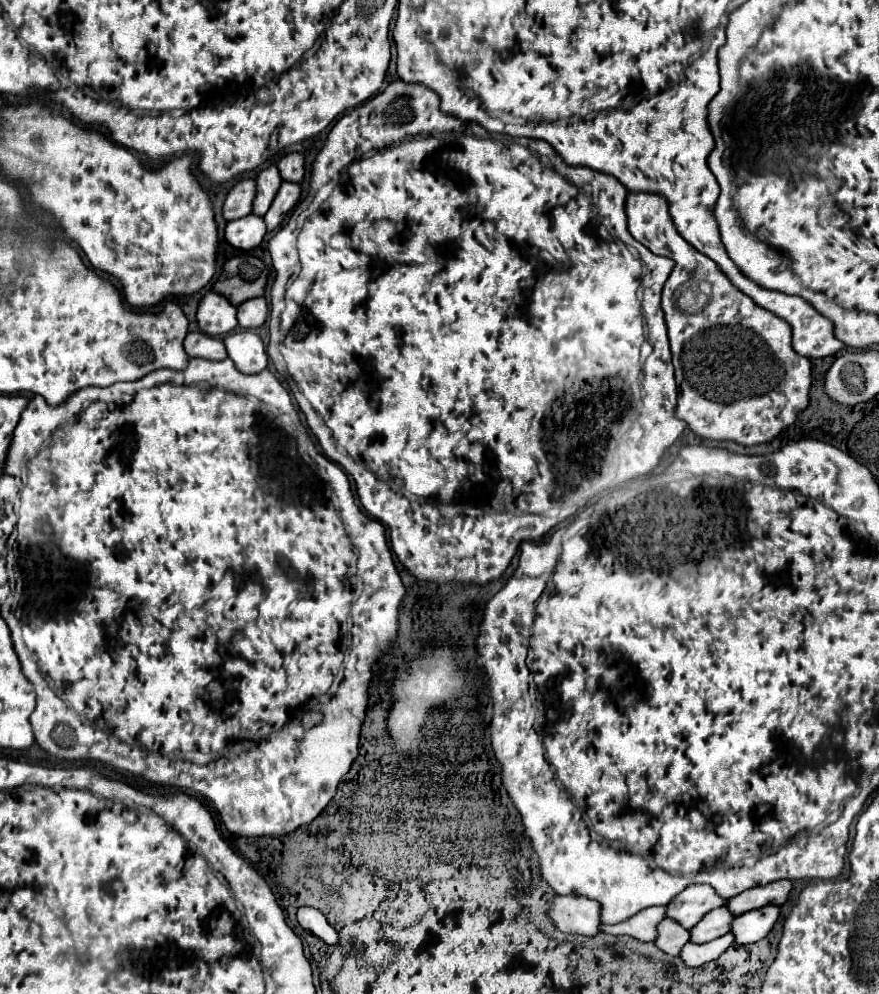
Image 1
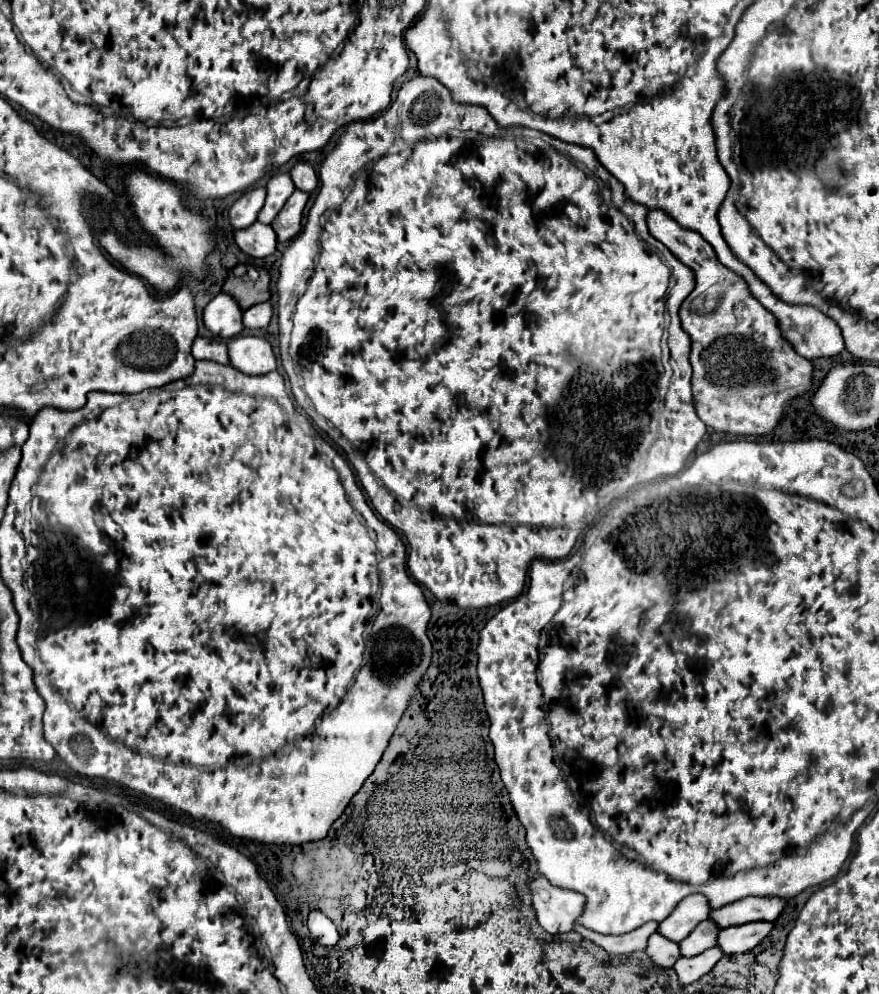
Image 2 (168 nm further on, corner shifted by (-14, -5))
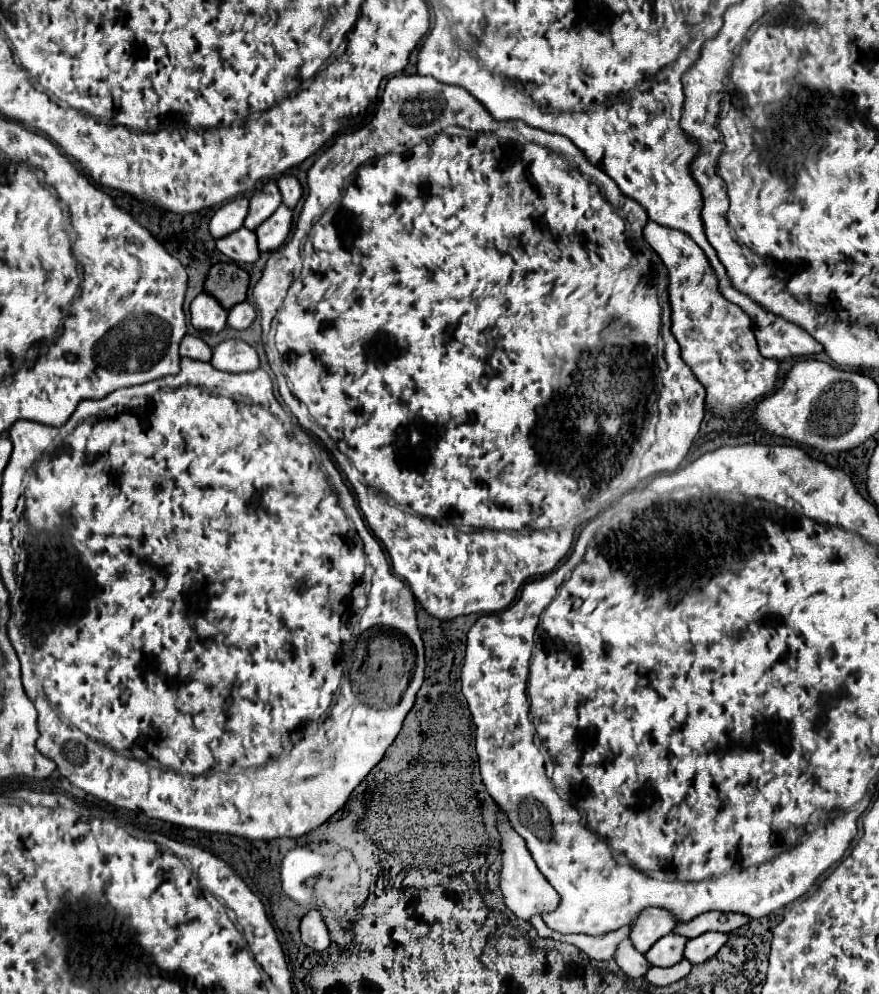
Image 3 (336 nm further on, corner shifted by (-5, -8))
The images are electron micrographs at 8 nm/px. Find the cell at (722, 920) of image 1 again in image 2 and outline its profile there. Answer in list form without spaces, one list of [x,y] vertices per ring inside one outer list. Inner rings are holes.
[[[714,920],[700,922],[700,926],[696,926],[696,930],[684,938],[684,942],[680,942],[682,956],[696,956],[708,948],[714,948],[718,944],[718,934],[720,926]]]

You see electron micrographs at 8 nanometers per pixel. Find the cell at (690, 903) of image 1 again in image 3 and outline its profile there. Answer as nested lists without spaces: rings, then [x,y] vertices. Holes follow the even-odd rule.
[[[643,909],[639,917],[631,923],[631,933],[629,939],[633,941],[633,947],[641,953],[645,953],[659,937],[667,935],[673,931],[673,925],[677,921],[671,921],[671,915],[665,909]]]

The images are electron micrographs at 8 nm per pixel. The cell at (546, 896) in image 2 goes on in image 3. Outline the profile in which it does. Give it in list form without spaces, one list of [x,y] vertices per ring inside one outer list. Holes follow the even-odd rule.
[[[497,809],[497,829],[501,835],[501,869],[499,869],[499,889],[503,893],[503,901],[505,905],[521,919],[529,921],[531,913],[541,915],[545,911],[555,909],[555,905],[559,903],[559,895],[555,893],[555,889],[549,885],[549,881],[539,873],[531,853],[527,851],[527,845],[523,841],[523,837],[519,837],[511,823],[507,821],[503,809]]]

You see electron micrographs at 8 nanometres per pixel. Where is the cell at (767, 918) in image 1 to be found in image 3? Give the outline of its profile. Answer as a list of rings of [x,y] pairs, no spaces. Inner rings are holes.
[[[705,933],[701,937],[689,939],[687,945],[685,945],[683,957],[693,965],[705,963],[727,943],[727,939],[729,939],[727,933]]]

